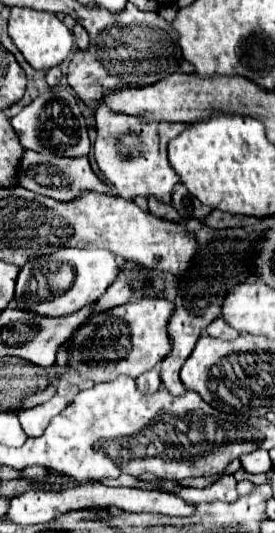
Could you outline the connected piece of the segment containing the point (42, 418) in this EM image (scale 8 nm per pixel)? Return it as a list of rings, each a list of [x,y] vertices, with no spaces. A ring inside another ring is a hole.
[[[54,396],[50,402],[42,404],[42,406],[36,406],[36,408],[30,408],[30,410],[20,412],[18,418],[20,418],[20,422],[22,422],[24,432],[36,438],[36,436],[44,434],[46,426],[50,424],[50,420],[52,420],[56,414],[60,414],[60,410],[64,410],[64,408],[68,408],[68,406],[70,406],[70,402],[68,402],[66,398]]]

